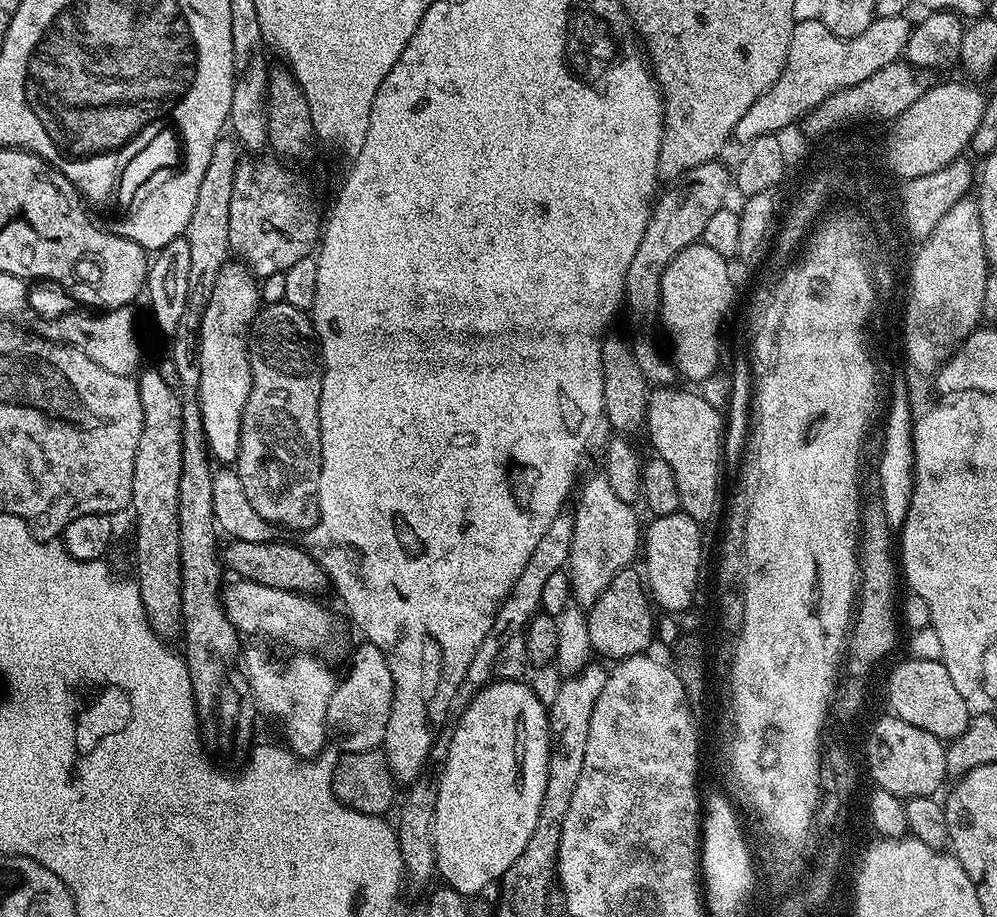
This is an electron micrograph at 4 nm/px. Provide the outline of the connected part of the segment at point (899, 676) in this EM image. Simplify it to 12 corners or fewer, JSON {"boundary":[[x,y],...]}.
{"boundary":[[904,659],[891,713],[950,742],[972,710],[939,660]]}

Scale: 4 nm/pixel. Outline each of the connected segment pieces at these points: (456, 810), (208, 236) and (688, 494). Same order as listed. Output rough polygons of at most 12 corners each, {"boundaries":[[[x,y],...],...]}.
{"boundaries":[[[493,679],[454,725],[433,842],[465,898],[522,854],[548,709]],[[216,141],[186,239],[190,290],[170,338],[183,391],[200,386],[199,329],[230,256],[242,152]],[[653,387],[646,433],[680,511],[720,508],[725,417],[699,391]]]}

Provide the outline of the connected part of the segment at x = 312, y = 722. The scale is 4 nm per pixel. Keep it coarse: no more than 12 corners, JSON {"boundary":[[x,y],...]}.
{"boundary":[[245,647],[242,671],[288,751],[319,756],[338,680],[312,654],[275,664]]}

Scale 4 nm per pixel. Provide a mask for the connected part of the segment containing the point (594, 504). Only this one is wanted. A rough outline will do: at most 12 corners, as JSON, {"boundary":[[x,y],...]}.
{"boundary":[[596,470],[577,489],[566,571],[587,610],[634,562],[642,524]]}

